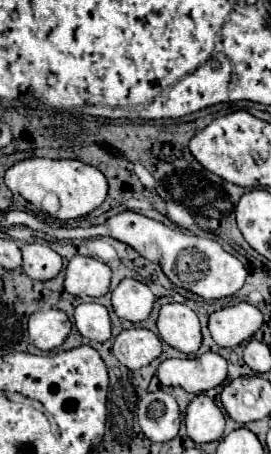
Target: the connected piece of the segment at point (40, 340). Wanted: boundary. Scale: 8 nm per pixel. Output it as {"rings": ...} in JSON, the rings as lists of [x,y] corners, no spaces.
{"rings":[[[39,310],[29,316],[27,332],[39,350],[49,352],[63,344],[63,340],[71,332],[71,322],[61,310]]]}

